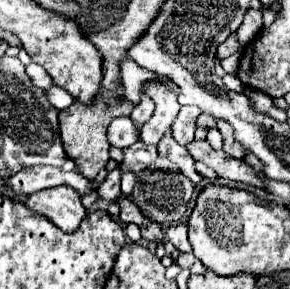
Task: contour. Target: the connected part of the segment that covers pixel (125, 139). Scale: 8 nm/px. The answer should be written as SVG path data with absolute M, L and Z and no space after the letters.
M128 116L128 118L116 118L110 126L108 126L108 140L112 146L118 148L128 148L130 144L138 142L140 130L138 124Z

